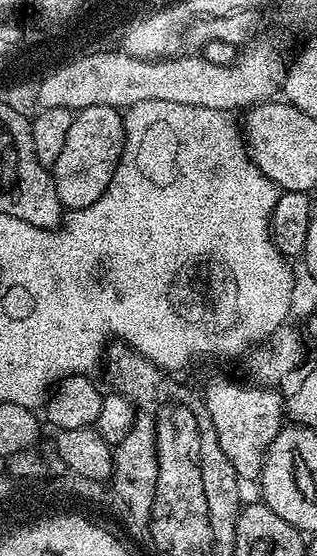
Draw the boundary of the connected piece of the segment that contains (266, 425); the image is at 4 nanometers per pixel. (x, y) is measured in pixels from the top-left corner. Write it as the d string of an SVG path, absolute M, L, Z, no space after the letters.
M216 375L202 390L204 408L208 411L210 421L214 425L214 433L218 437L218 445L222 445L222 453L226 453L226 461L236 470L241 480L259 480L260 470L264 464L266 453L278 437L281 427L286 423L286 403L280 399L279 390L268 385L247 385L243 387L224 375Z

